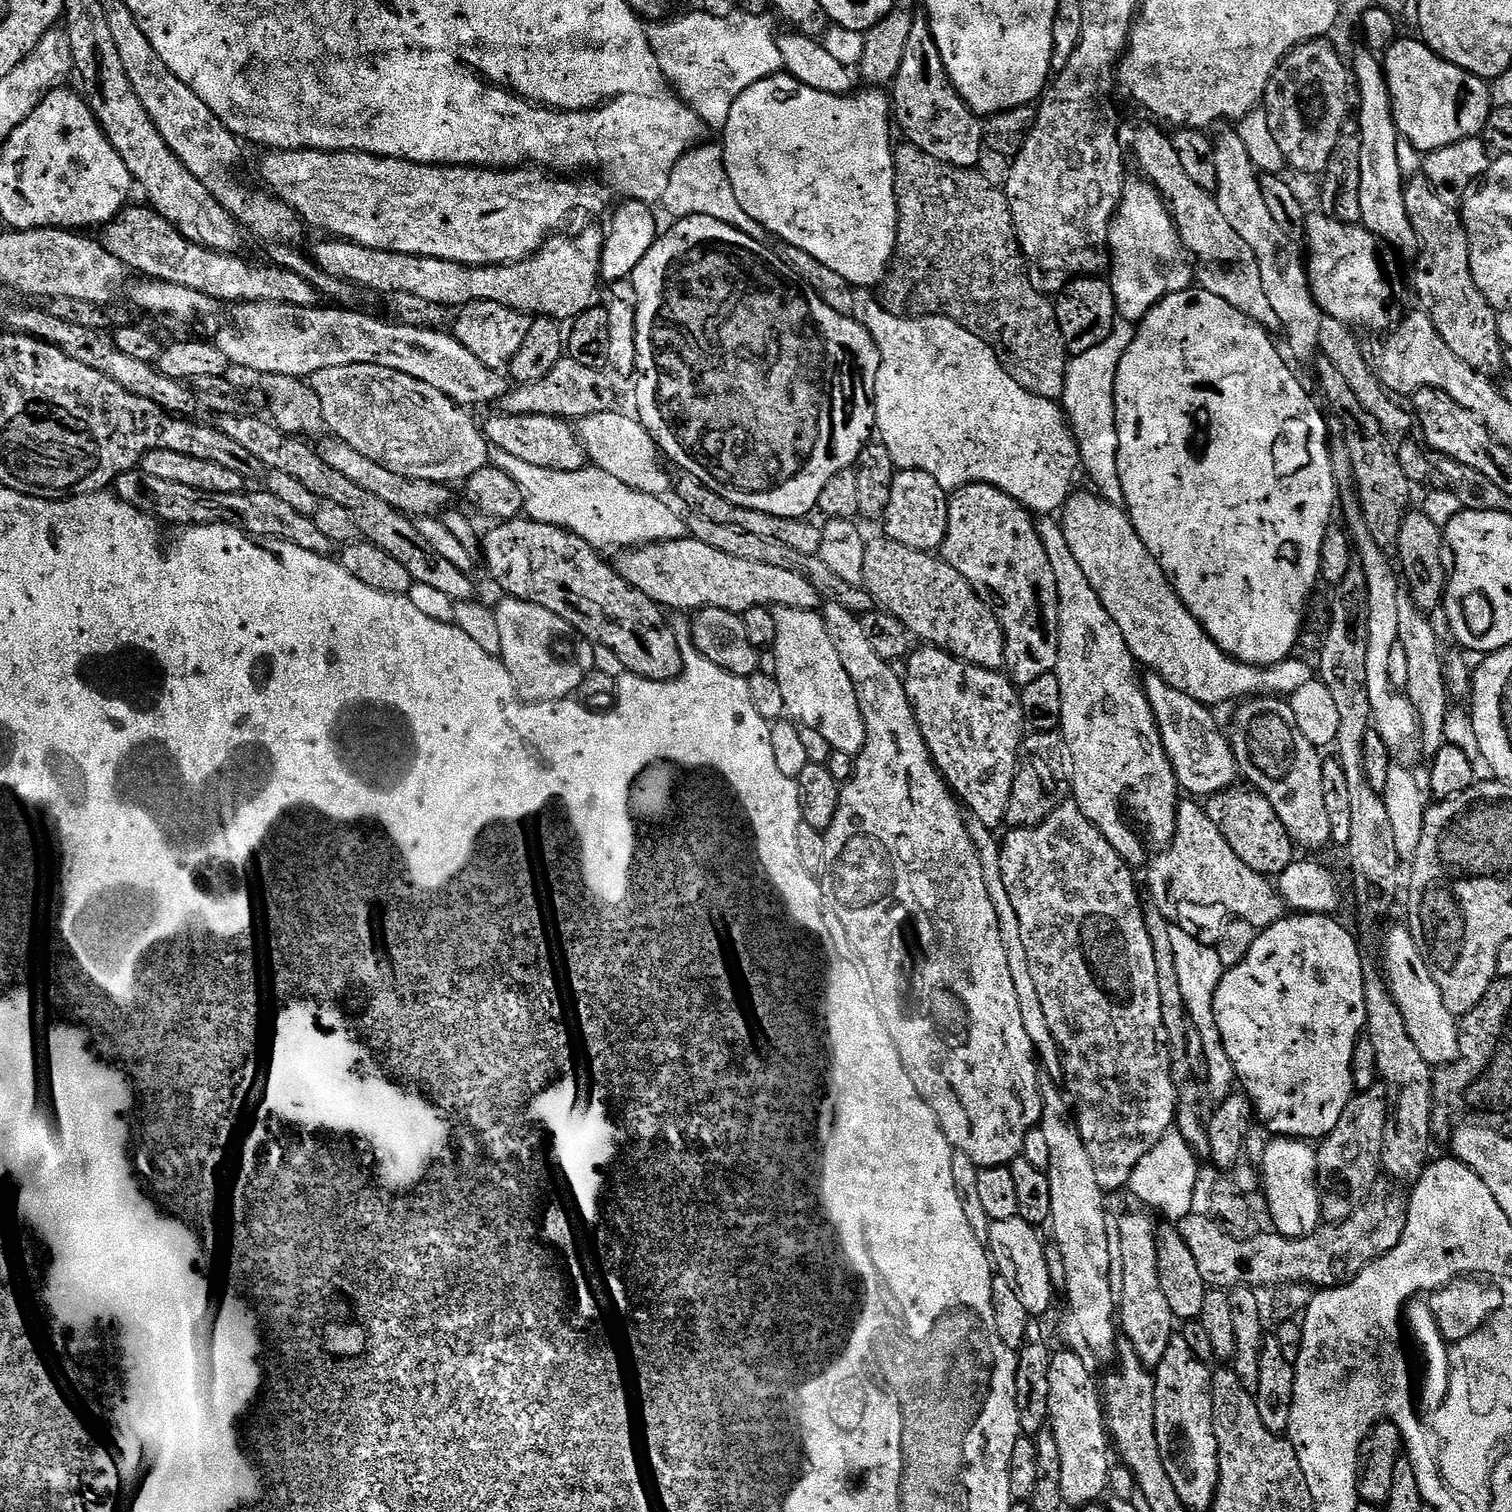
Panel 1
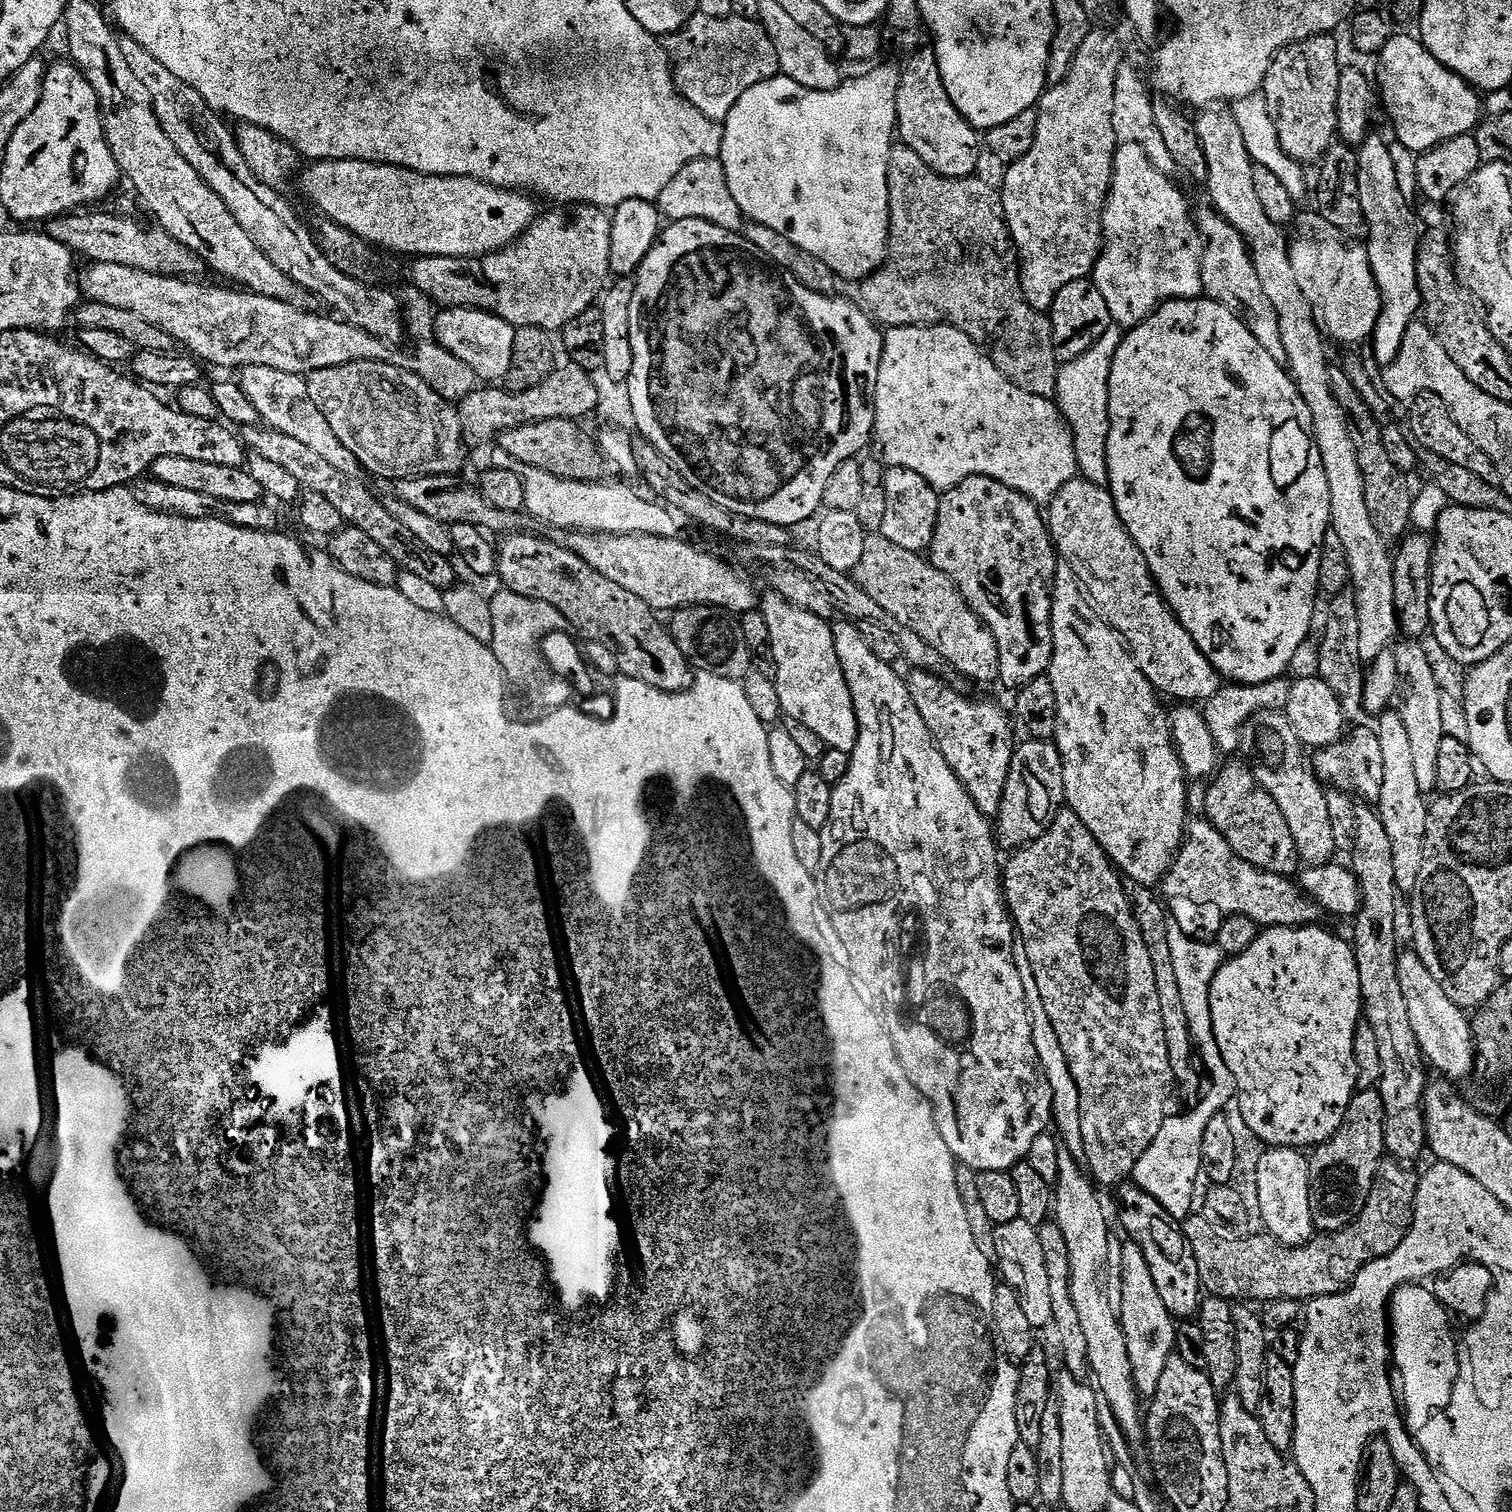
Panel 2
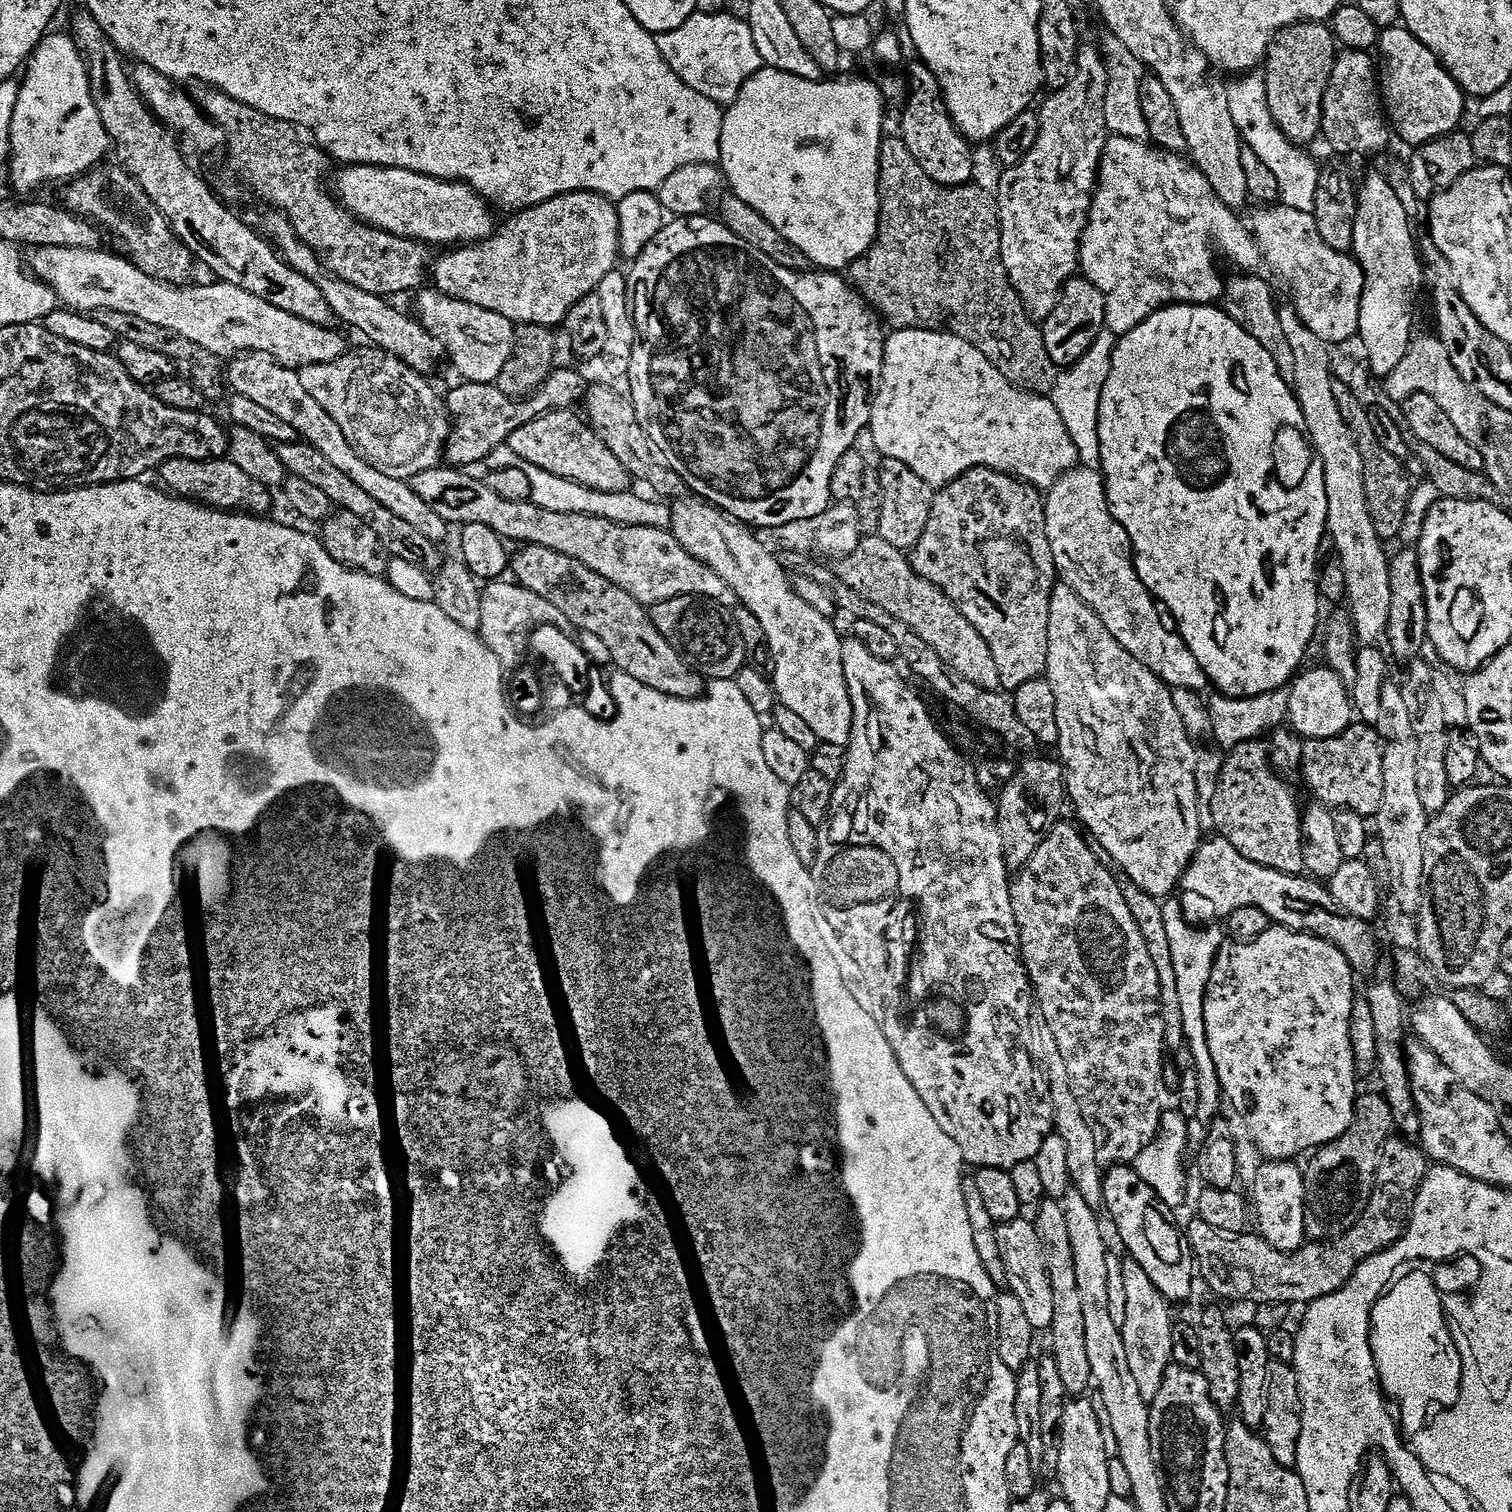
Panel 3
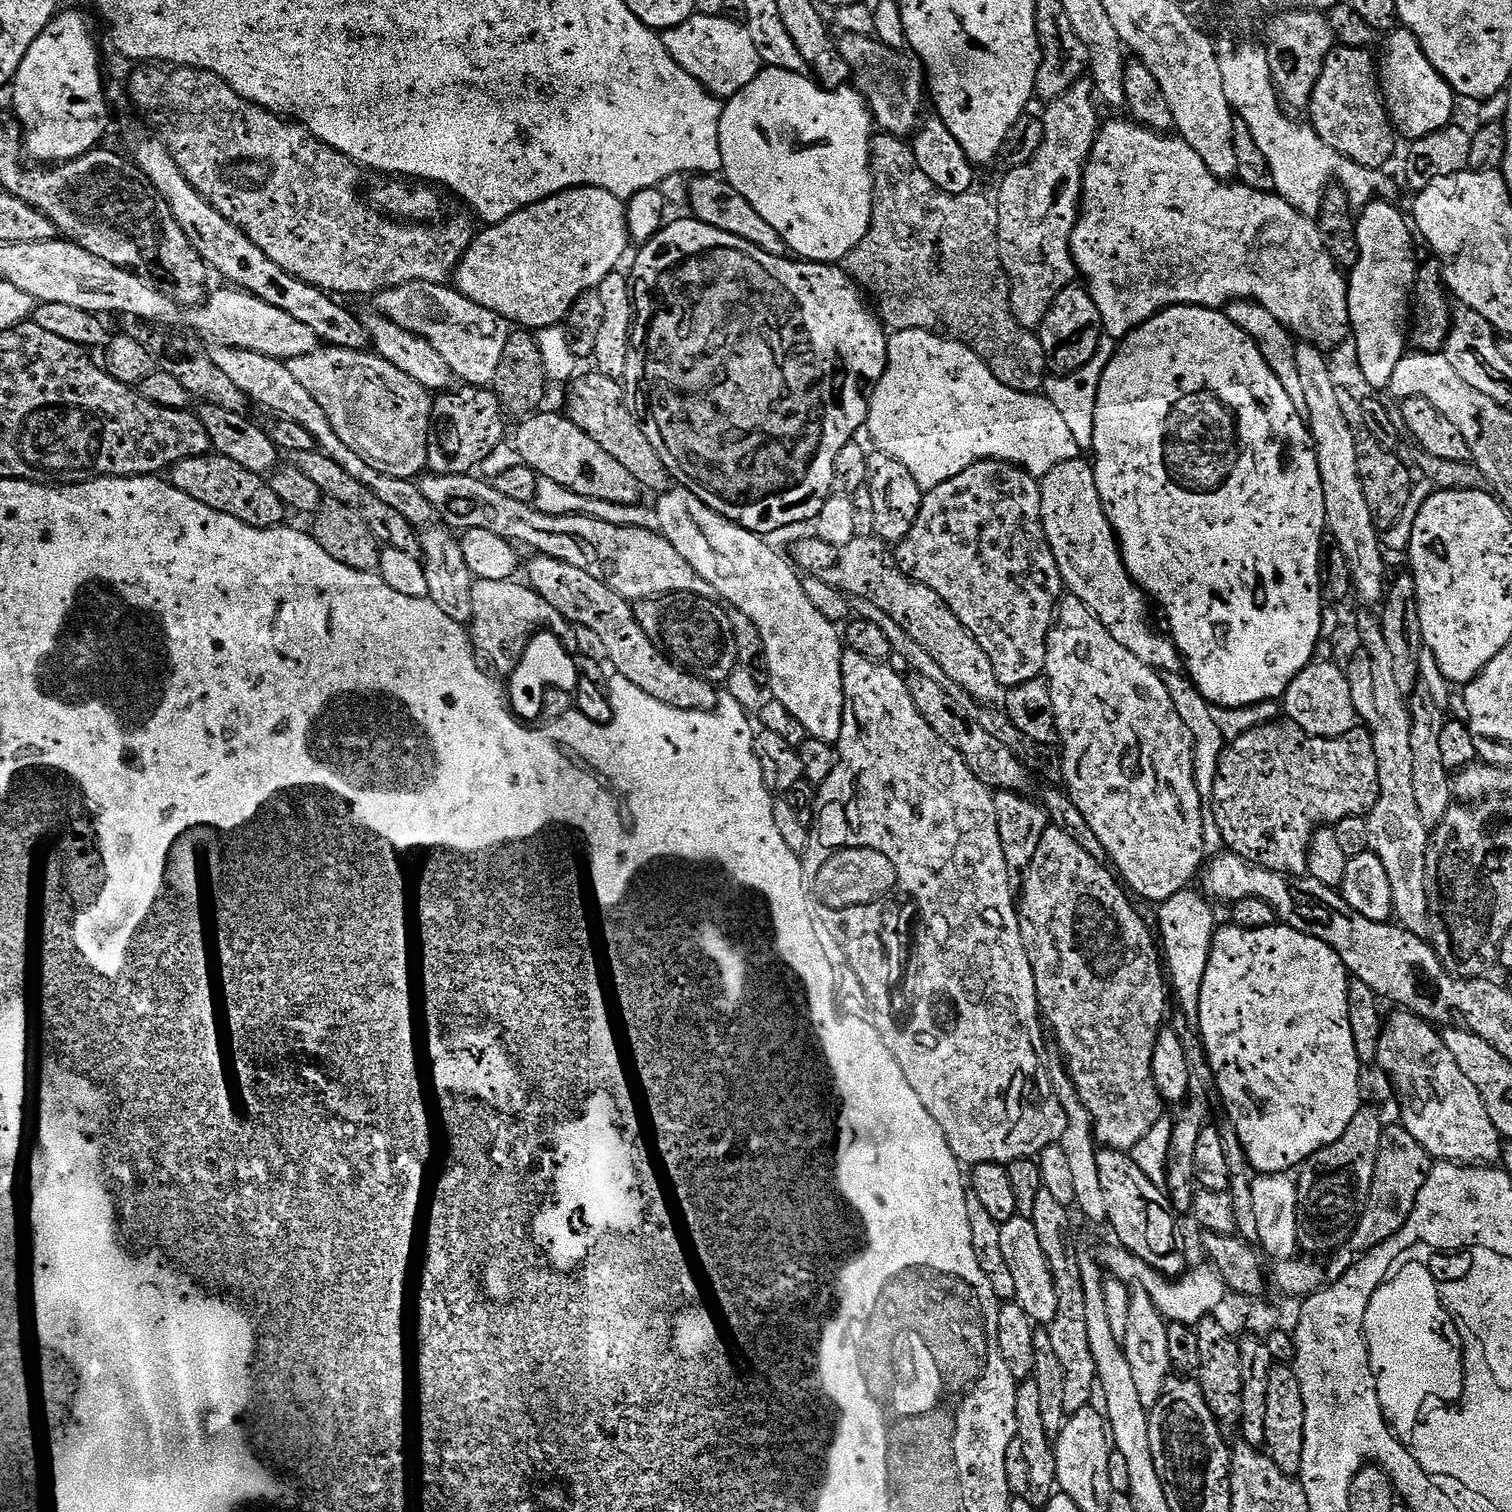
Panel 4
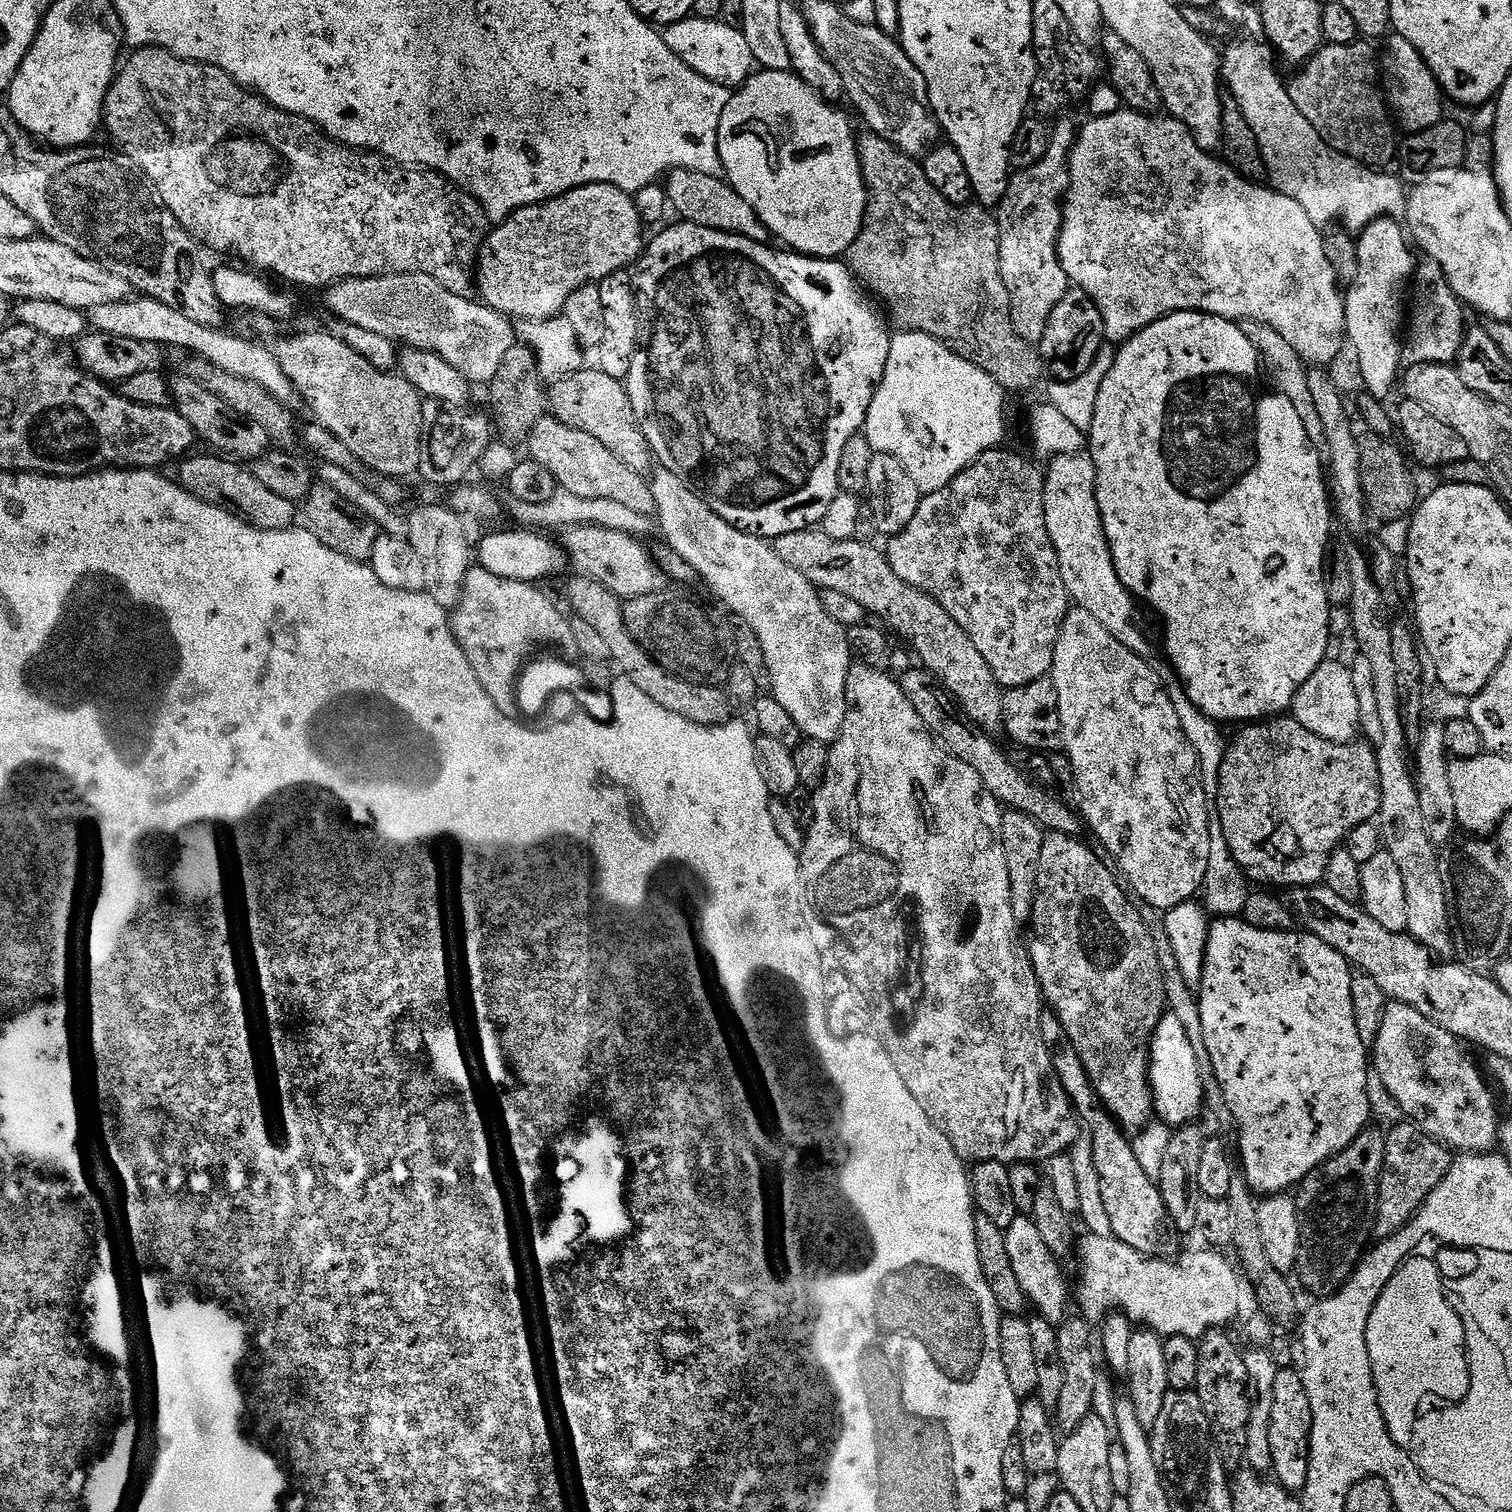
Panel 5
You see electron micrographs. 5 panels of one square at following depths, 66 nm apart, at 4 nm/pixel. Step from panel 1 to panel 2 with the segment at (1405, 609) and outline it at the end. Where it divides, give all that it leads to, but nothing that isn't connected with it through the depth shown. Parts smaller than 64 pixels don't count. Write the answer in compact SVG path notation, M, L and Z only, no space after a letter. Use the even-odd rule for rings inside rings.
M1397 643L1394 651L1398 662L1398 674L1404 692L1402 715L1406 722L1406 734L1410 734L1410 747L1414 758L1414 775L1420 791L1425 794L1435 793L1438 782L1438 750L1442 747L1442 698L1445 693L1440 689L1440 680L1432 669L1432 660L1424 653L1423 643Z

